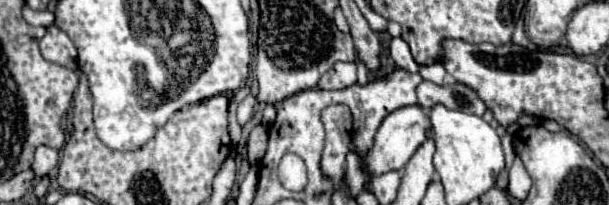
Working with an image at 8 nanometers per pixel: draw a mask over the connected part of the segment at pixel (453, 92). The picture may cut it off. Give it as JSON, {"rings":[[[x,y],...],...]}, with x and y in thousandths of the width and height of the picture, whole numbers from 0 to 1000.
{"rings":[[[693,395],[693,415],[686,415],[686,512],[696,532],[713,532],[716,512],[729,512],[732,532],[752,532],[785,571],[798,551],[798,502],[785,473],[785,454],[775,424],[745,395],[732,415]]]}

